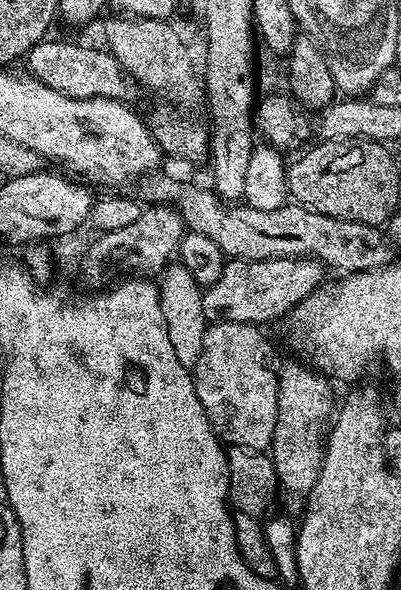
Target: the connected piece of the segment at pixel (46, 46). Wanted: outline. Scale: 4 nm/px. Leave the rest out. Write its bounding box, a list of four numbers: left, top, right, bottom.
[26,38,130,101]

